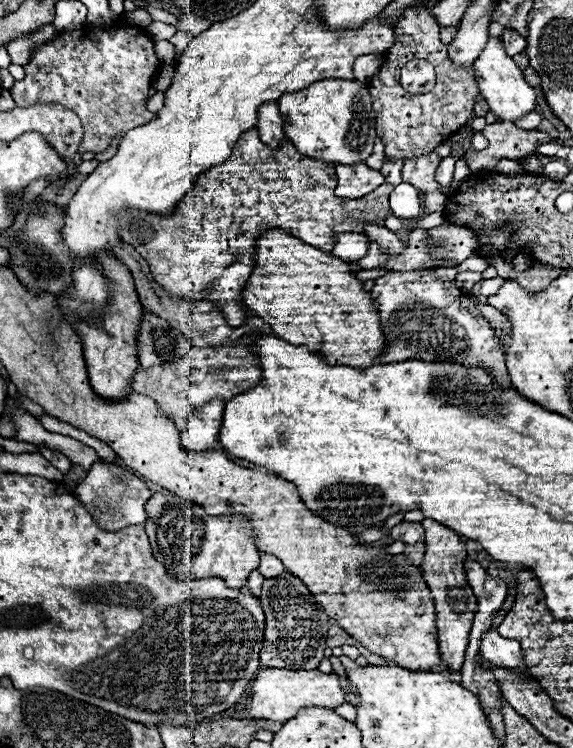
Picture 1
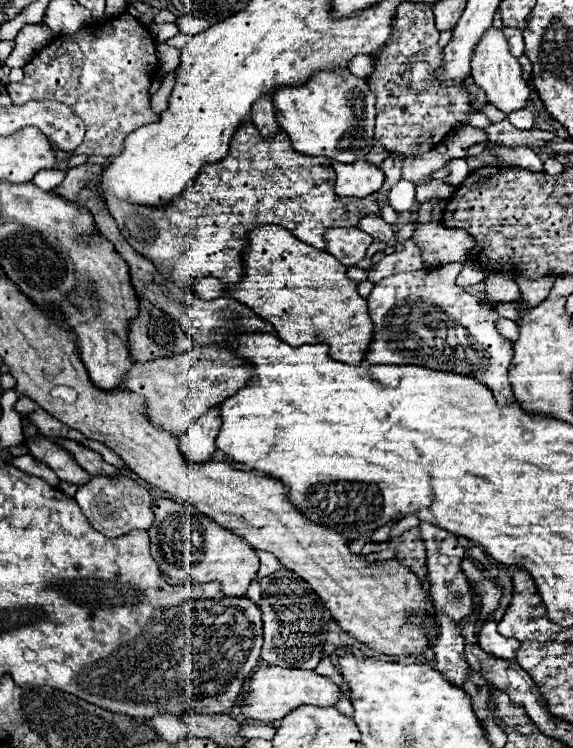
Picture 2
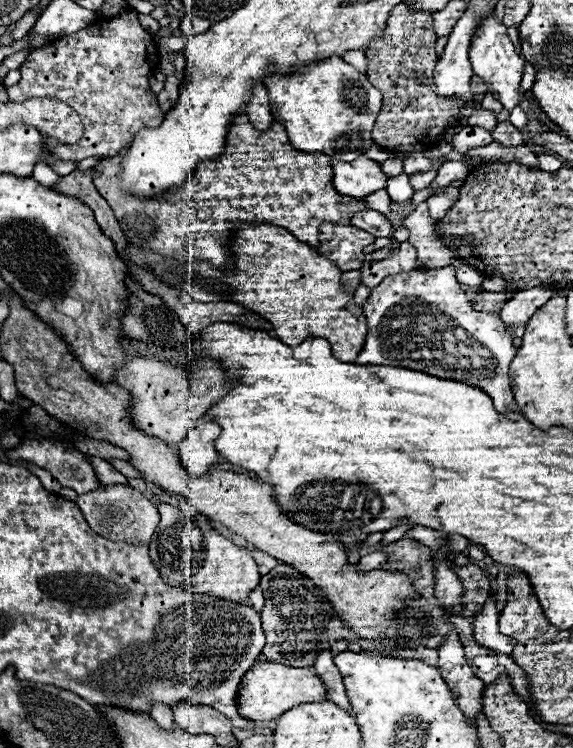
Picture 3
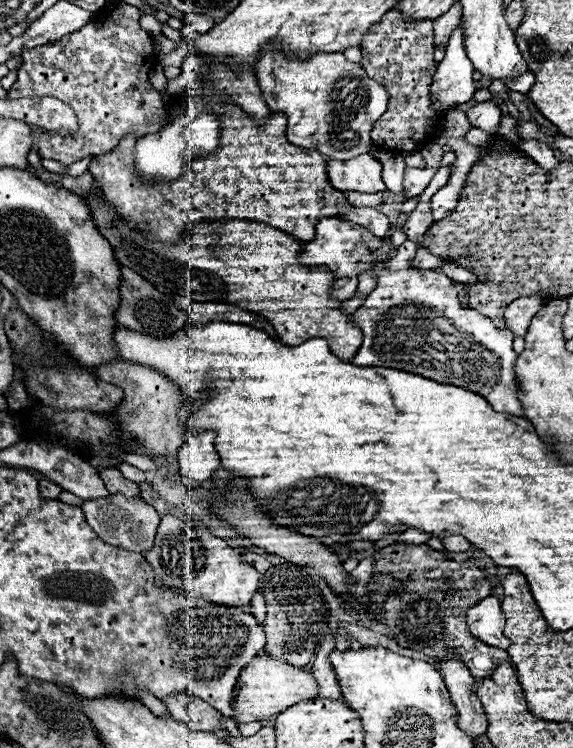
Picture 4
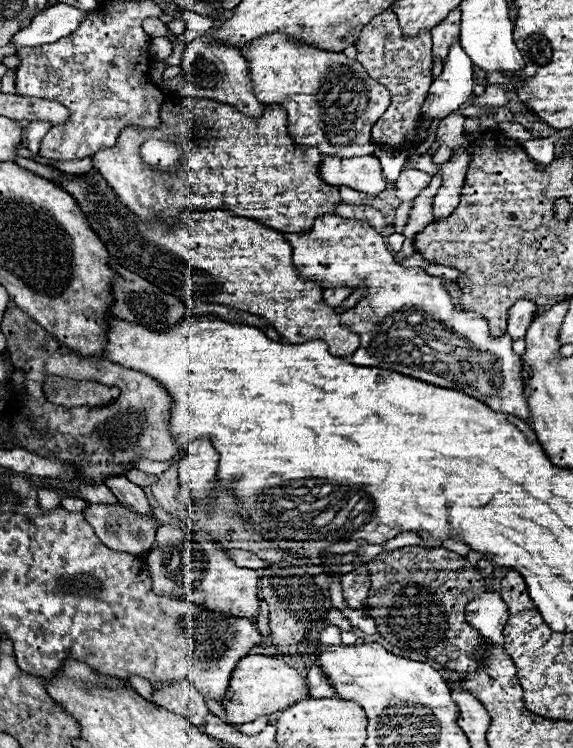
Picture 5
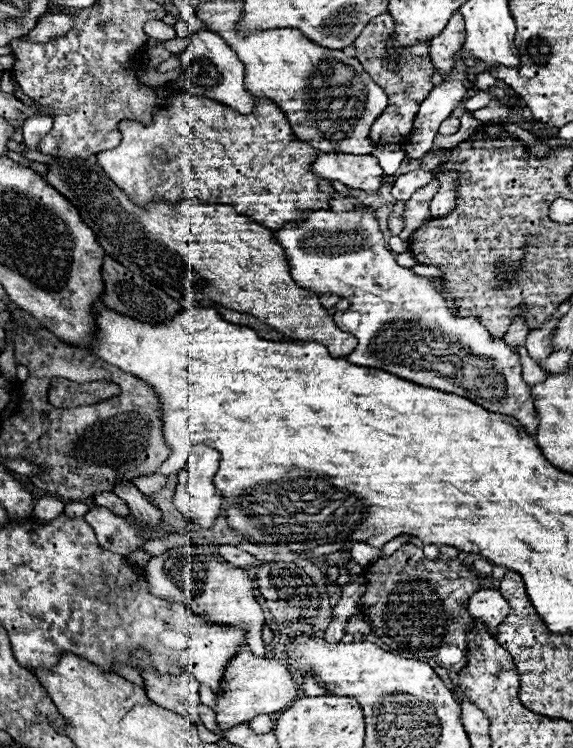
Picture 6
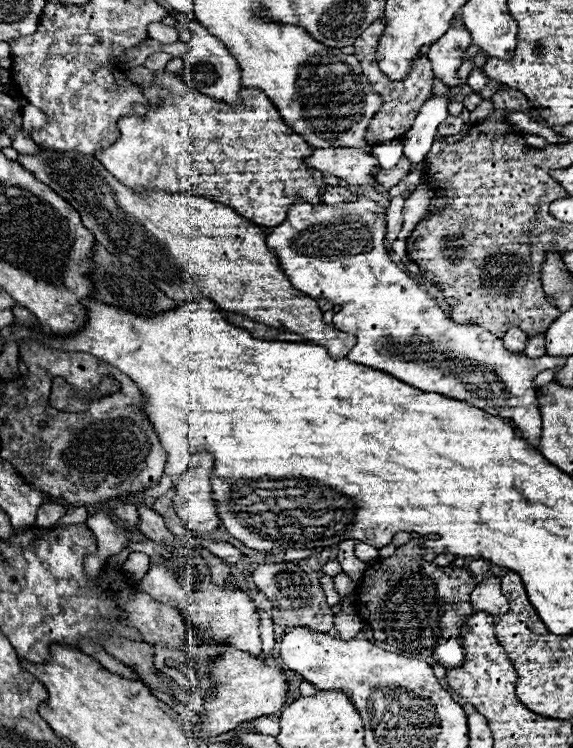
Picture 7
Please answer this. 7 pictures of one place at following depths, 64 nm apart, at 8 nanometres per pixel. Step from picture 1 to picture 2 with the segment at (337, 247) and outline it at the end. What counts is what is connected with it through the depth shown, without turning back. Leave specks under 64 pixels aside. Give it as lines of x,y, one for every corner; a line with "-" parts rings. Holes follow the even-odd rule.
326,228
326,248
340,264
353,267
365,258
368,247
374,238
360,228

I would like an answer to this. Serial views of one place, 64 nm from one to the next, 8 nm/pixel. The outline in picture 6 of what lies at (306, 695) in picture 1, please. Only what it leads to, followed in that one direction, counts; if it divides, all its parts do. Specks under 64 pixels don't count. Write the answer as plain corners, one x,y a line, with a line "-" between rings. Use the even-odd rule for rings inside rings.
240,650
234,660
226,664
220,694
216,694
216,704
212,706
216,714
218,728
228,730
236,724
250,722
258,714
274,714
290,706
290,702
298,696
298,684
294,684
288,668
276,660
266,660
262,656
254,656
248,650

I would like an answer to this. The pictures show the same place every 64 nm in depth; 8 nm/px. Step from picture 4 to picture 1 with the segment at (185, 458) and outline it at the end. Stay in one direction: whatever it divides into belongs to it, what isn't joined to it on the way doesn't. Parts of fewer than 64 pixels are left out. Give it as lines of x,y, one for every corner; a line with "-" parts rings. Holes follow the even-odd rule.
212,400
198,408
188,426
180,433
180,444
186,448
186,452
206,452
216,448
218,430
222,426
222,412
222,400

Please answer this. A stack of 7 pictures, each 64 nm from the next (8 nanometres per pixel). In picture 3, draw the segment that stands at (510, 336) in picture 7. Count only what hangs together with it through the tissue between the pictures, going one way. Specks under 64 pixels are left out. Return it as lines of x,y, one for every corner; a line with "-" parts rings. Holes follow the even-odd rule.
550,286
522,290
516,298
512,298
502,308
500,318
504,320
504,324
512,326
514,334
520,338
526,330
526,322
530,320
530,316
534,316
534,312
538,308
542,308
542,304
546,304
546,300
550,300
550,296
554,296
554,290

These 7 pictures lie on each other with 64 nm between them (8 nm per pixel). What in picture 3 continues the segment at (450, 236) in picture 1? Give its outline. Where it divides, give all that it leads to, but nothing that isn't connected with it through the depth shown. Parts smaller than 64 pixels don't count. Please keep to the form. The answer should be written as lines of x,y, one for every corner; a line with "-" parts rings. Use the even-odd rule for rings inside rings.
426,202
418,204
410,216
404,218
402,222
404,228
408,228
410,238
418,250
418,266
420,268
444,268
452,262
456,262
456,256
442,238
434,232
434,220
428,214

